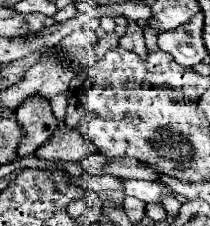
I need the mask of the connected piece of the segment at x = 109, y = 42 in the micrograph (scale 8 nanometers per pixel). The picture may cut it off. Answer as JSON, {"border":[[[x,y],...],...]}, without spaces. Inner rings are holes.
{"border":[[[110,34],[110,36],[100,38],[100,42],[98,42],[98,46],[96,46],[98,58],[104,54],[104,50],[110,50],[110,48],[116,48],[116,46],[118,46],[118,36],[116,36],[116,34]]]}

